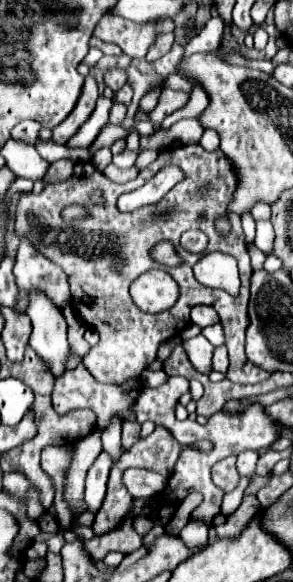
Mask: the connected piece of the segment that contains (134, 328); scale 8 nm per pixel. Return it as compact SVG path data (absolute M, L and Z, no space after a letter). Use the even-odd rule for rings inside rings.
M182 145L176 149L170 147L170 149L160 151L160 155L154 163L150 163L146 169L142 169L134 181L128 181L124 185L110 181L102 171L96 171L92 167L92 163L76 163L74 175L68 181L56 183L56 185L46 185L46 189L40 195L30 195L30 193L22 195L22 199L16 207L16 233L20 237L26 235L42 255L46 255L48 259L52 259L66 271L76 309L78 309L78 305L82 305L86 309L86 311L78 311L80 317L88 325L92 325L100 331L100 343L92 351L88 351L88 355L84 355L84 367L94 375L94 379L98 383L124 385L132 379L140 379L142 371L156 359L156 351L158 351L160 343L168 341L174 335L179 335L182 329L191 322L190 309L196 305L212 305L220 315L220 321L226 331L226 347L228 347L228 355L230 355L230 367L226 371L226 379L246 385L246 383L260 383L272 375L272 371L264 371L262 367L248 363L248 357L244 353L244 337L246 337L246 329L248 329L248 297L250 297L252 267L250 267L250 257L248 257L240 217L236 213L228 211L228 203L232 199L234 187L236 187L234 169L232 169L230 161L222 155L222 151L208 153L200 145ZM166 165L180 167L184 173L184 179L178 185L174 185L164 195L162 201L158 201L152 207L136 209L134 213L120 213L116 209L116 199L122 193L138 189L150 177L154 177L160 167L166 167ZM94 191L102 191L102 197L104 197L102 203L90 201L90 195ZM72 203L86 205L86 209L92 213L92 217L86 221L66 223L62 227L60 211ZM200 215L206 217L202 223L198 221ZM218 217L230 219L232 229L228 235L220 235L216 231L214 223ZM188 229L200 229L210 237L208 251L230 253L232 257L238 259L240 281L242 281L238 297L232 297L226 291L204 287L194 279L192 267L196 263L196 255L192 255L180 247L180 235L182 235L182 231L188 231ZM160 241L170 241L174 245L174 249L182 257L182 265L166 267L162 263L156 263L150 257L152 247ZM114 257L126 259L126 267L120 273L112 271ZM150 269L166 269L174 277L174 281L180 285L178 303L172 309L168 309L164 313L156 313L156 315L150 315L150 313L144 313L142 309L138 309L128 293L130 283Z

